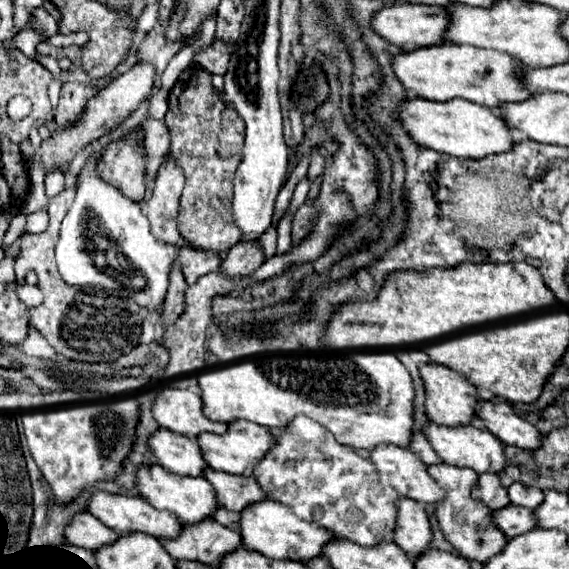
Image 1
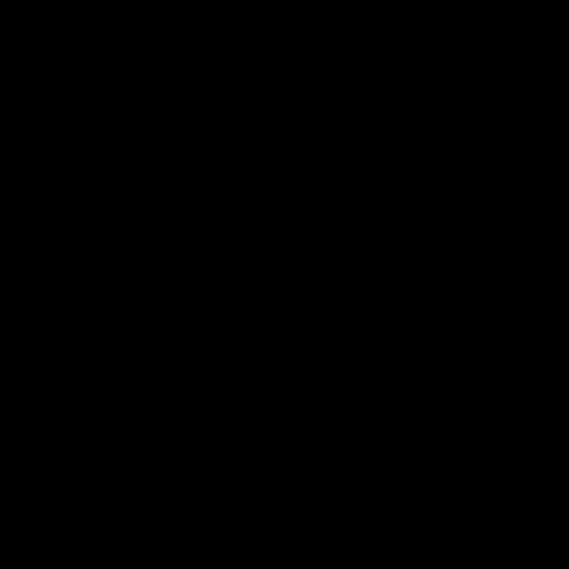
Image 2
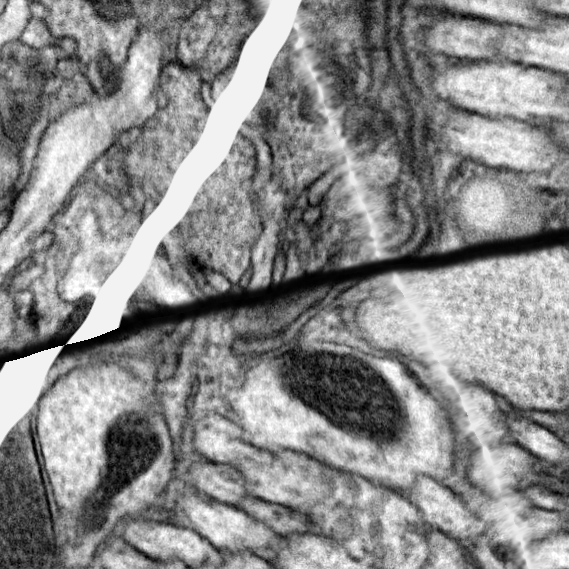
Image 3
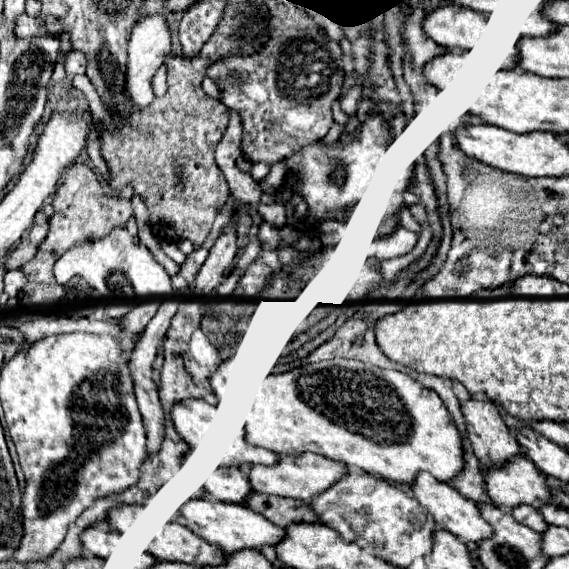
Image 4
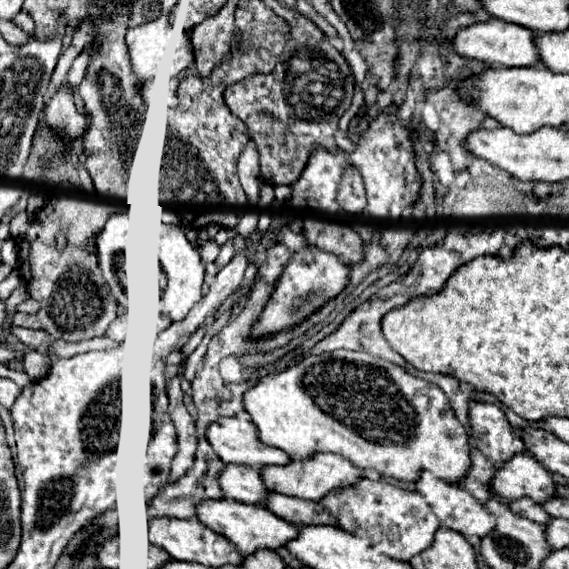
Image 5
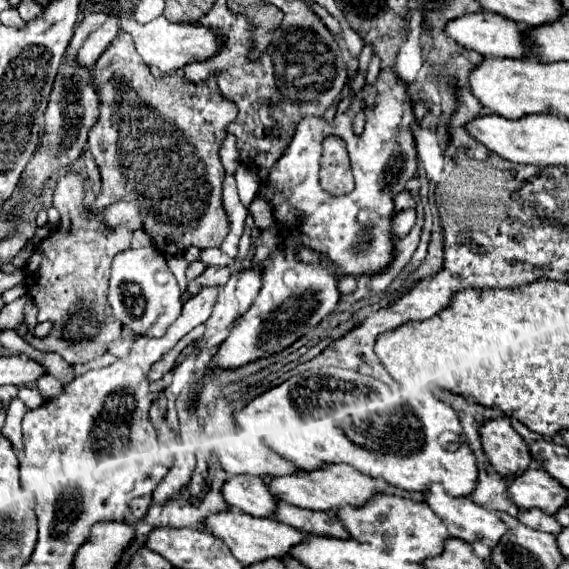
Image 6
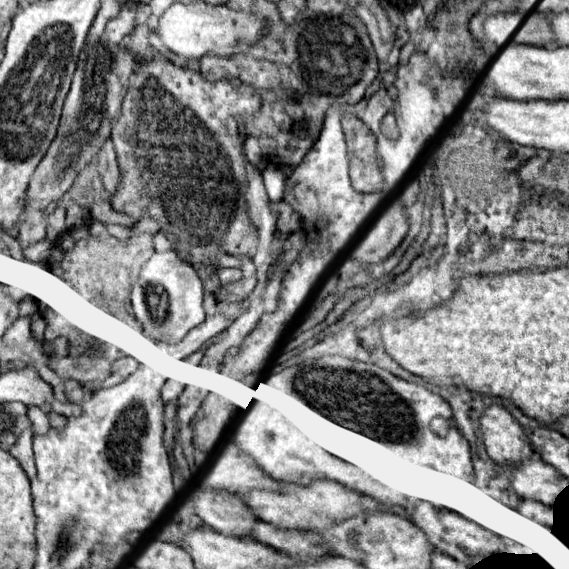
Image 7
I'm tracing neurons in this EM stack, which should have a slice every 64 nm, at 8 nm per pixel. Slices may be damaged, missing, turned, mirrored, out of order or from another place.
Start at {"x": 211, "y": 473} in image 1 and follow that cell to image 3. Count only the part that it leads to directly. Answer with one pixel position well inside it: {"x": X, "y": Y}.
{"x": 284, "y": 521}

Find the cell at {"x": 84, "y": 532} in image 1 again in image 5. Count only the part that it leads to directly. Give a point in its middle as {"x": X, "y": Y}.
{"x": 114, "y": 554}

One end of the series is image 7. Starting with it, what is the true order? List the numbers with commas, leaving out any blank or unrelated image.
7, 6, 5, 4, 3, 1

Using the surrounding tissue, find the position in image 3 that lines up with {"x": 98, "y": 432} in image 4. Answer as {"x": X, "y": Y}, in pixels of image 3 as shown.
{"x": 130, "y": 460}

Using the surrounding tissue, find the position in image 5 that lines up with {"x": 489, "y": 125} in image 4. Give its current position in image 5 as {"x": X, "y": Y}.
{"x": 487, "y": 122}

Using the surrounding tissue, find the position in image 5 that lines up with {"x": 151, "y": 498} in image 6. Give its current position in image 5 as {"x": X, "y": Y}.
{"x": 158, "y": 493}

